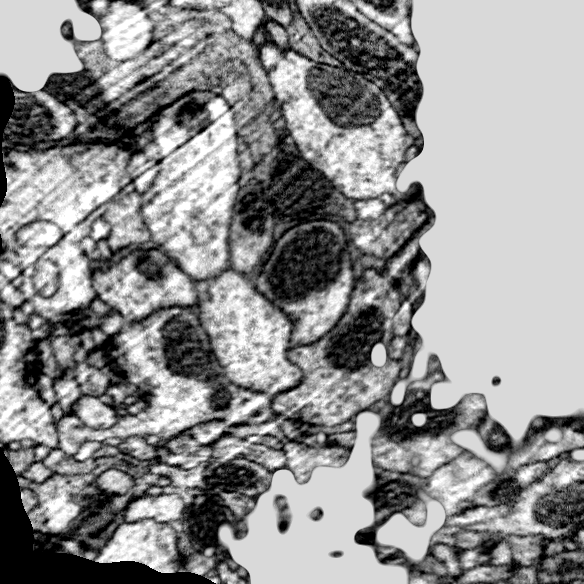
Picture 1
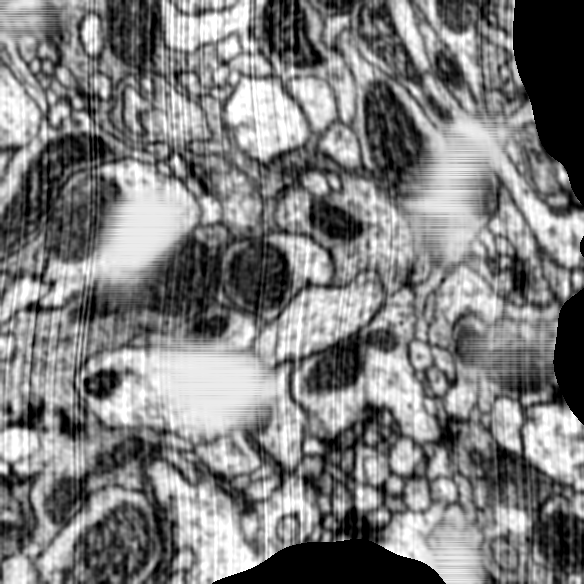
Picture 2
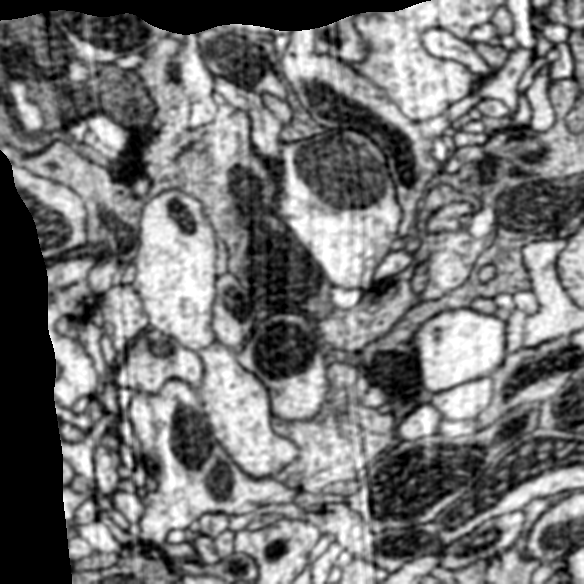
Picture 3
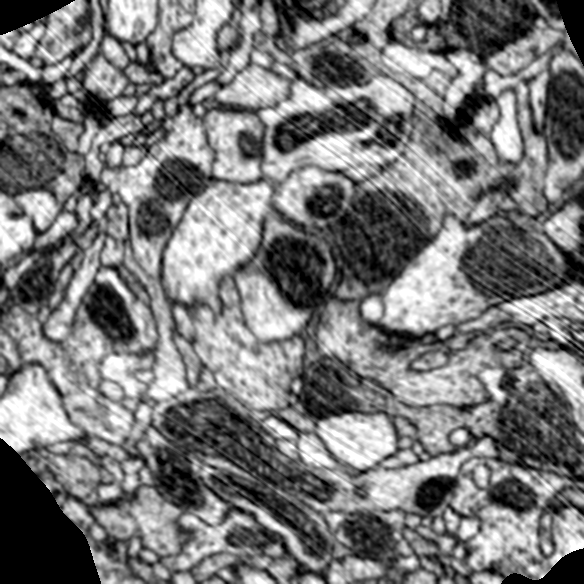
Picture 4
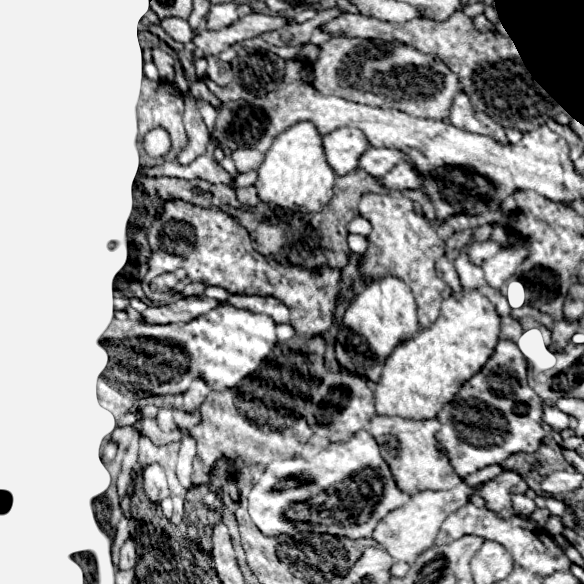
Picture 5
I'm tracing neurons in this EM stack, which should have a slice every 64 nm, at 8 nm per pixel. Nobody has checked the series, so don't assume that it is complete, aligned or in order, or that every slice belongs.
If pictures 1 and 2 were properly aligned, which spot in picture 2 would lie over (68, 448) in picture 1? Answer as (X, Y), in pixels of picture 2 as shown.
(441, 498)

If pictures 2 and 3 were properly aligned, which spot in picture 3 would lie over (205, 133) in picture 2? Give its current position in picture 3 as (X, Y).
(434, 288)

